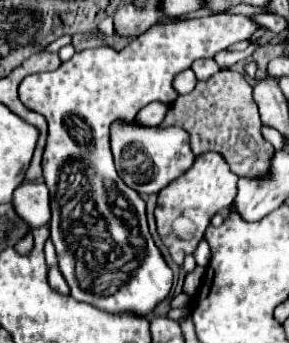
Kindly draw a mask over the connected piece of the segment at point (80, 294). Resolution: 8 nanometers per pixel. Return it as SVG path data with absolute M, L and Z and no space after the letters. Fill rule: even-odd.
M208 16L192 18L176 24L156 24L142 36L134 38L126 48L114 50L110 46L88 48L76 52L68 62L62 62L58 70L44 74L30 74L20 84L20 100L34 112L44 114L48 122L48 138L42 156L44 182L50 190L50 238L56 246L58 268L70 286L70 296L80 302L92 304L104 312L130 312L134 316L146 318L154 308L168 296L172 288L172 270L164 262L160 250L156 248L148 224L146 224L146 204L128 188L116 174L112 152L110 152L110 124L116 118L134 120L134 116L150 104L152 100L174 102L178 92L172 80L182 70L190 68L196 58L212 58L218 50L228 48L240 40L246 40L256 32L256 24L246 16Z

